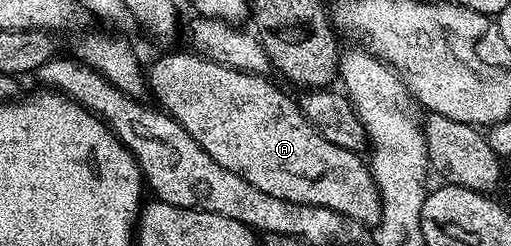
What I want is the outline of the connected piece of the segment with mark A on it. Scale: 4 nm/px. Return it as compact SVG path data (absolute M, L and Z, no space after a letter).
M194 52L186 53L167 54L157 59L151 70L149 66L149 90L155 93L154 101L177 119L185 132L189 132L189 136L193 136L193 140L201 144L201 148L221 164L221 168L237 172L237 176L249 180L253 188L261 188L261 192L269 192L281 200L329 208L357 220L362 226L378 227L383 202L379 199L370 165L364 159L362 162L356 151L329 144L329 140L309 124L296 99L278 90L270 82L270 77L222 66Z

